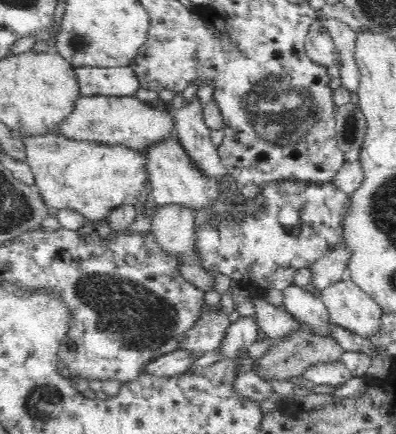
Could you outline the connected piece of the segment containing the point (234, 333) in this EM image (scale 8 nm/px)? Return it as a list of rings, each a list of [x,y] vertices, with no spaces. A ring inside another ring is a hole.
[[[254,315],[240,316],[237,321],[230,324],[221,345],[221,352],[225,358],[240,357],[241,350],[248,349],[252,343],[256,343],[260,328]]]

